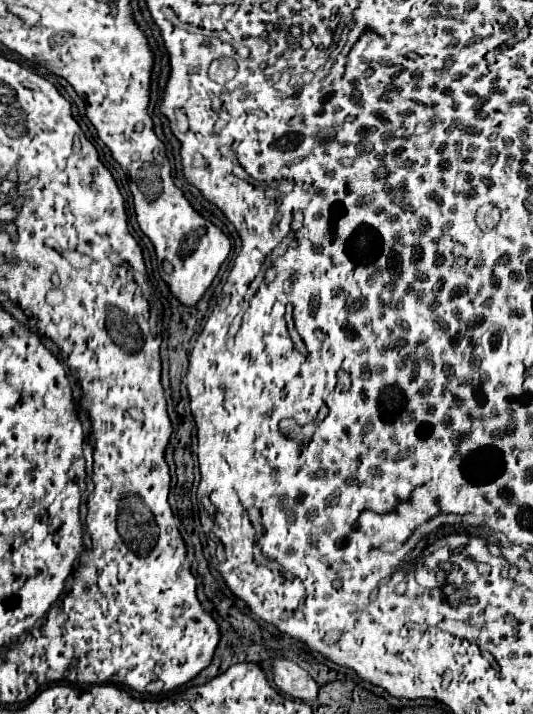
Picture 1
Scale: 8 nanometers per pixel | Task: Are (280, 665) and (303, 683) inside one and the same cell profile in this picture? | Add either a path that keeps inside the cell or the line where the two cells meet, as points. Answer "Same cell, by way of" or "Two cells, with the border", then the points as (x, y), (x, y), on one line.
Same cell, by way of (290, 666)

